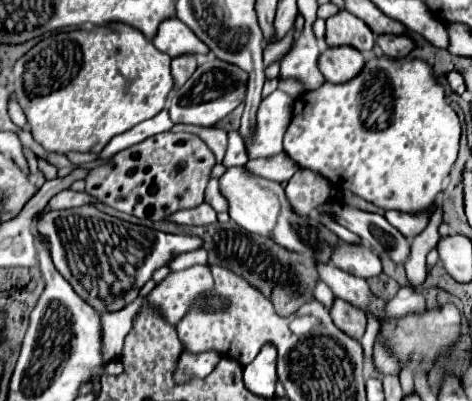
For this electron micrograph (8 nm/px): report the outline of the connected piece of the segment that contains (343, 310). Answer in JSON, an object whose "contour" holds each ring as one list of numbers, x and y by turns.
{"contour":[[335,298,329,312,331,312,331,318,333,318,333,322,339,330,343,330,345,334,349,334,357,340,363,336,365,324,367,324,367,318,365,318,363,310,353,308,353,304,349,304,347,300]]}

